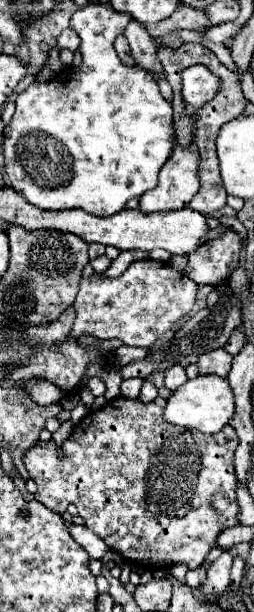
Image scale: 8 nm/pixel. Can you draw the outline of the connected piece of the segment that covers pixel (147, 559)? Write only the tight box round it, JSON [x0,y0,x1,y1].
[24,397,238,571]

